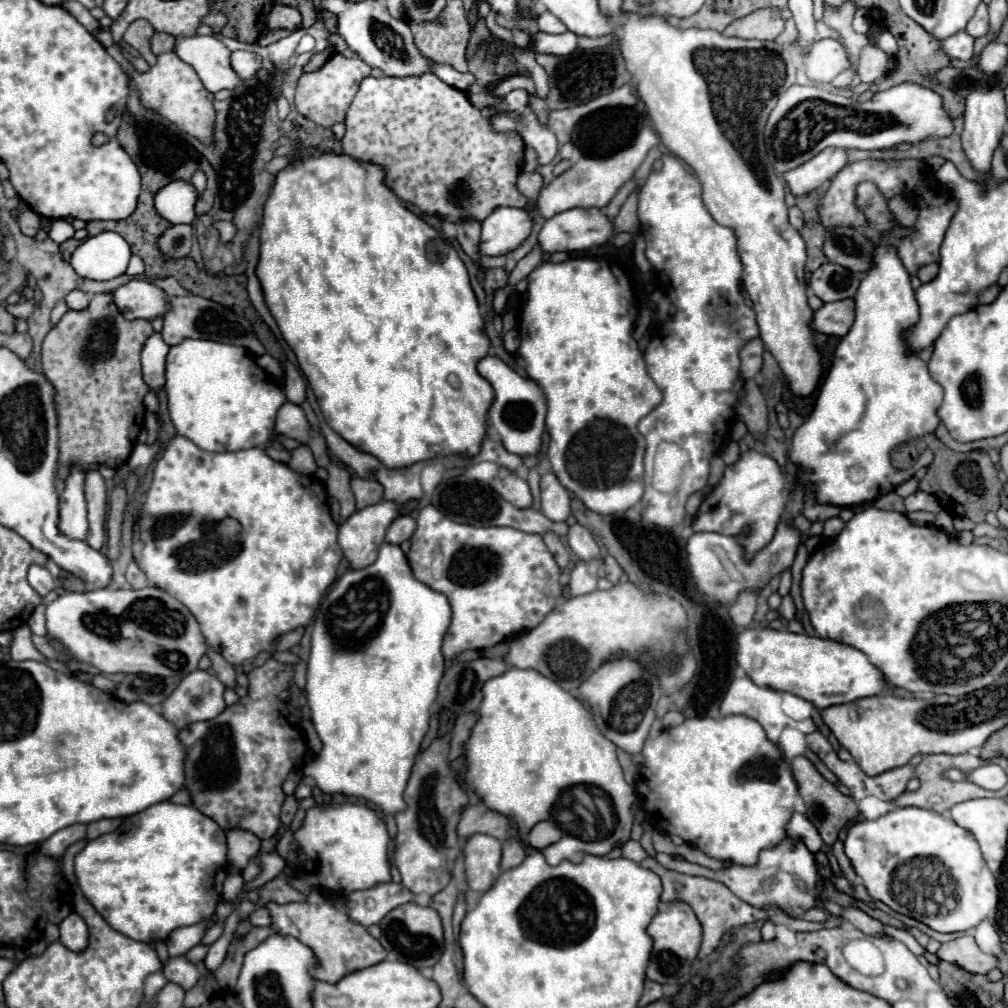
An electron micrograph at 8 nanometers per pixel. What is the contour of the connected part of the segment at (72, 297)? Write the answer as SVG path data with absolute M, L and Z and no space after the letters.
M73 290L67 294L67 306L69 310L85 310L89 304L89 296L81 290Z

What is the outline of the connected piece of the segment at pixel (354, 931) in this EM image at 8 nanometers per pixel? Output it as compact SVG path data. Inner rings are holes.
M293 902L293 904L267 904L273 916L273 926L277 928L279 934L287 934L287 936L295 936L297 940L301 940L303 944L307 944L315 956L319 958L321 966L317 966L313 970L313 976L321 982L329 982L335 984L339 982L343 976L353 974L357 970L369 968L373 964L379 964L387 958L387 950L381 946L379 940L375 940L365 926L353 922L345 912L341 912L339 908L331 906L331 904L309 904L309 902ZM347 944L347 966L345 966L345 948Z

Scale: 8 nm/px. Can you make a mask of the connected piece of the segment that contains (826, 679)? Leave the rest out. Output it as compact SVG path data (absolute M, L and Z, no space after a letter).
M773 628L743 630L737 636L737 664L755 684L797 694L821 710L865 696L877 696L883 692L893 694L895 690L895 686L877 666L869 662L861 650L829 638L793 634Z

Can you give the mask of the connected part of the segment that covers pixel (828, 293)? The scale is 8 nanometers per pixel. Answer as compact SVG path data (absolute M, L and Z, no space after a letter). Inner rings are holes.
M825 262L811 274L809 286L823 302L835 302L853 298L859 288L859 282L861 282L859 276L853 274L851 270L839 264Z

